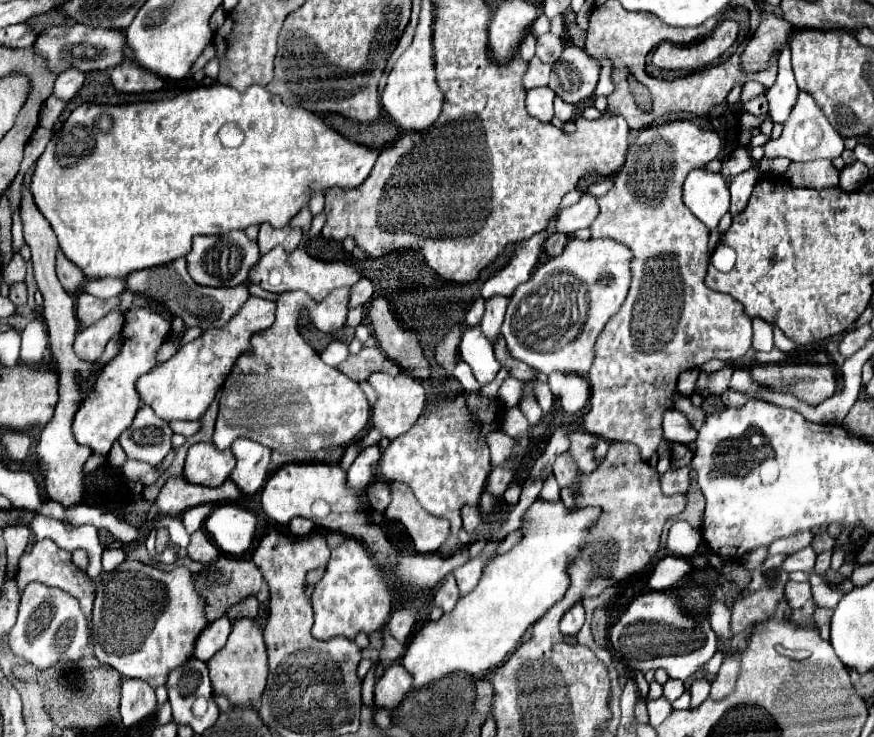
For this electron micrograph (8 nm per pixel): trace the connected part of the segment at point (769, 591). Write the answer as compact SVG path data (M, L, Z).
M775 583L775 587L763 585L759 591L741 597L735 601L731 609L731 633L741 633L749 623L761 623L771 619L777 601L783 597L783 583Z

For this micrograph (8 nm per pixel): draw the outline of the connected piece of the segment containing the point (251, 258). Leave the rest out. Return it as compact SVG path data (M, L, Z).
M231 231L227 235L211 235L211 237L195 237L191 253L187 255L187 269L191 279L197 285L209 287L235 287L247 281L249 269L259 261L261 253L257 243L251 243L243 231Z

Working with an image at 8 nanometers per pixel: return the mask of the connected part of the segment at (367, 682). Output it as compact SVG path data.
M371 667L369 673L367 673L365 679L363 679L363 703L369 705L371 709L375 707L375 705L373 705L373 687L375 687L375 669Z

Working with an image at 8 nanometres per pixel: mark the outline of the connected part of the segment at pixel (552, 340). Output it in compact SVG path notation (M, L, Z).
M569 239L563 253L539 265L531 279L515 289L511 295L505 321L501 327L501 335L507 341L509 353L527 363L533 371L551 375L553 371L561 373L577 373L587 375L593 363L593 345L599 337L601 329L613 317L625 301L631 285L631 249L623 247L623 243L615 243L609 239Z

